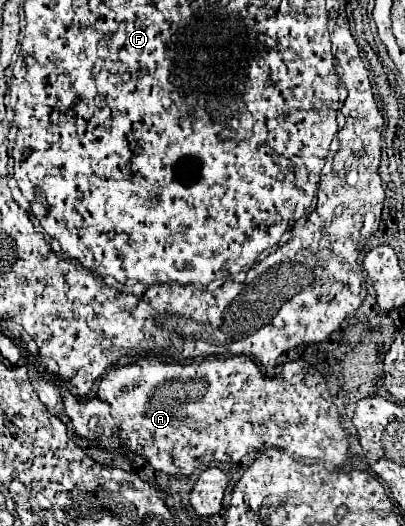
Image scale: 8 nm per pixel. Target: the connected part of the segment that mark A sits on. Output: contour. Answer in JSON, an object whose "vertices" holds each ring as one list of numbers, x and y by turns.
{"vertices":[[245,357,203,359,201,363,161,363,139,359,125,367,107,371,99,383,97,397,111,407,111,415,121,431,123,451,145,457,155,471,189,477,199,465,209,461,239,463,249,451,265,447,285,449,291,455,343,465,347,459,347,433,341,427,339,411,331,399,325,373,303,357,283,363,279,375,265,375,259,365]]}

